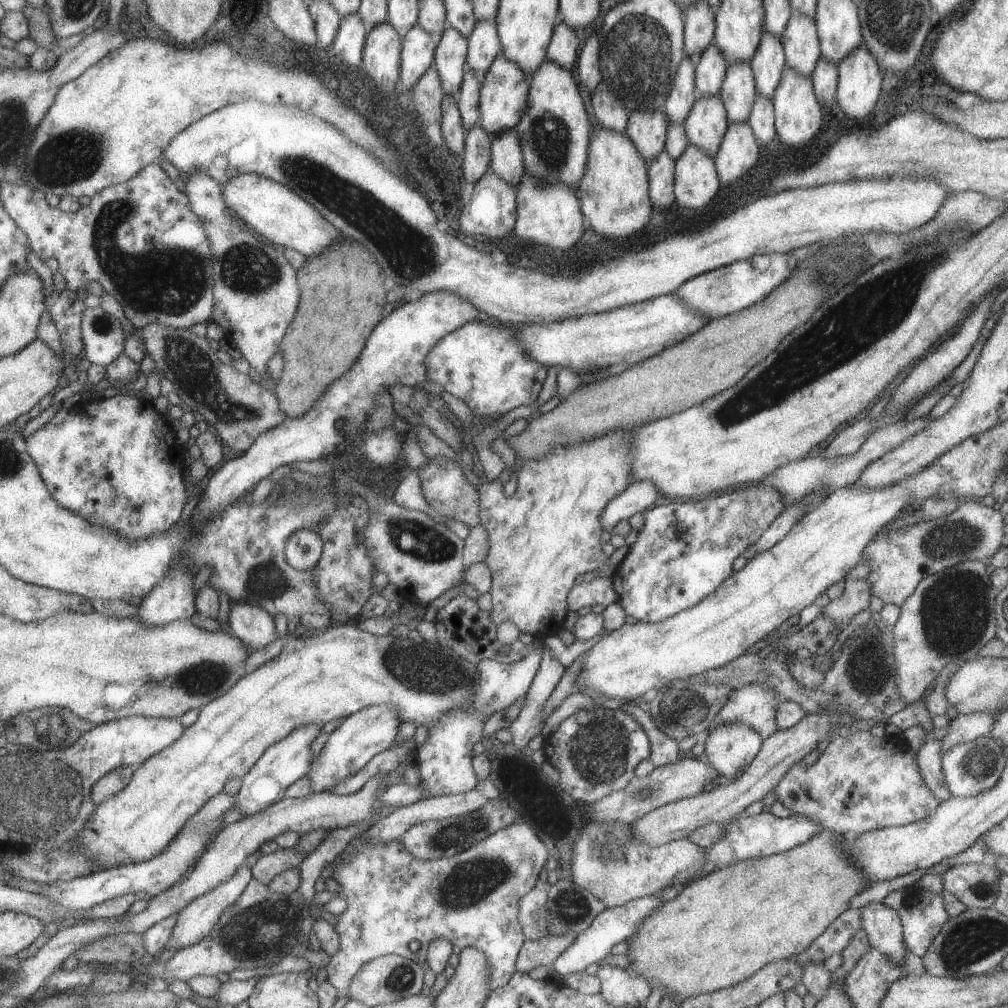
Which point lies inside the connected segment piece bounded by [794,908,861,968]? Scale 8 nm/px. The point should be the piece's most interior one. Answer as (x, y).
(833, 939)

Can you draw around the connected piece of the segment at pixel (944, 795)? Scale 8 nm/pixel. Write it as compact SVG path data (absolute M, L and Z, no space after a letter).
M932 730L926 736L919 751L915 755L916 765L930 793L939 801L953 797L944 781L940 765L940 741L933 738Z

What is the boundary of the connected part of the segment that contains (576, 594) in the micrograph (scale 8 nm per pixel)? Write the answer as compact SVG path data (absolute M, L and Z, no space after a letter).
M607 576L607 578L593 578L590 582L573 585L566 596L568 610L577 612L583 606L592 607L595 604L603 604L606 607L617 601L612 584L613 581Z

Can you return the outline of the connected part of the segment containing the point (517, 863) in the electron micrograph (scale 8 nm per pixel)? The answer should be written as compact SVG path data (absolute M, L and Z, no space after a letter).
M519 820L508 827L486 836L481 842L462 850L452 857L417 860L399 840L371 844L361 831L346 844L331 865L332 875L339 888L333 898L343 898L346 908L336 918L333 930L339 939L338 953L331 957L330 980L337 986L346 985L359 967L381 955L399 955L420 963L426 960L426 948L434 938L444 938L453 946L448 963L457 964L459 950L475 947L487 959L491 991L503 986L514 973L514 964L525 940L518 923L518 900L528 890L540 884L545 862L550 854L535 831Z

